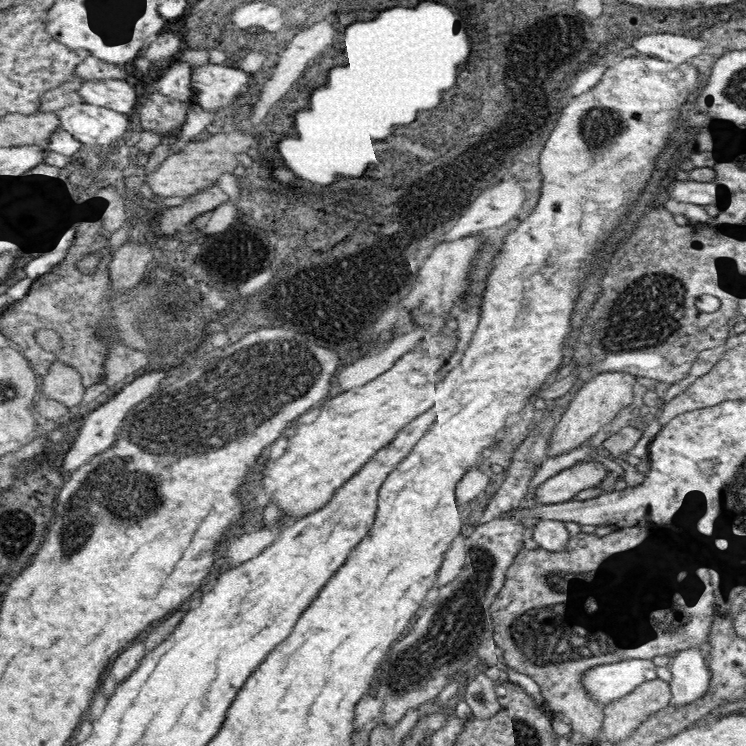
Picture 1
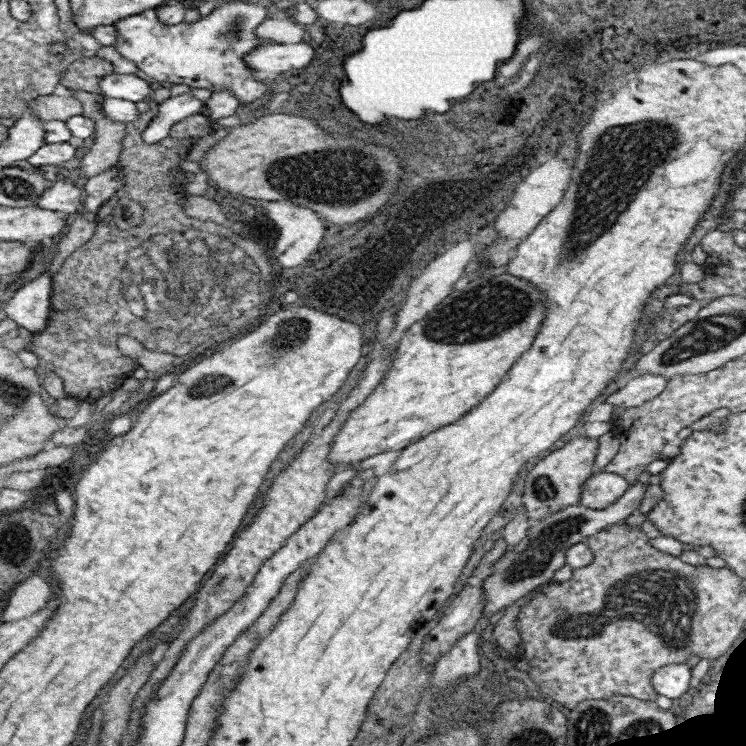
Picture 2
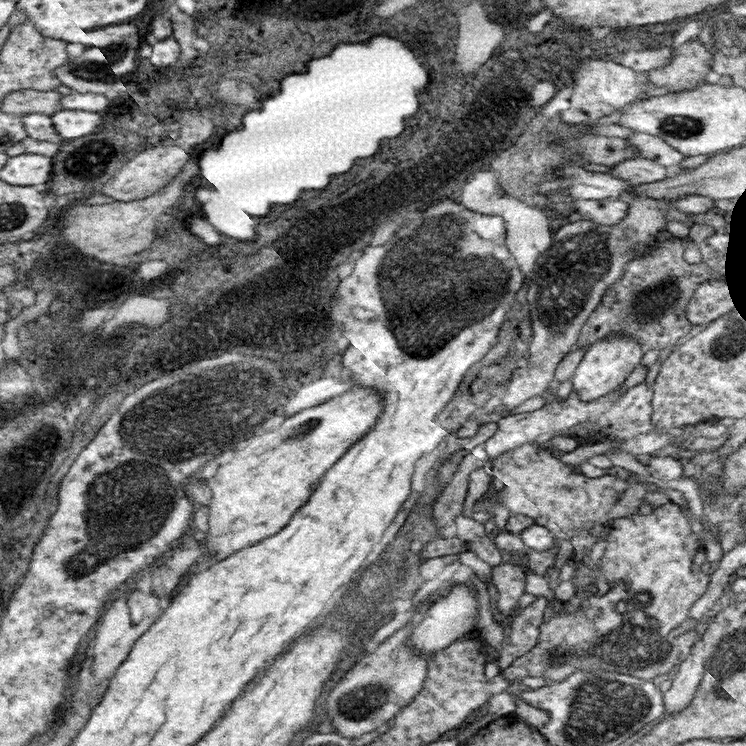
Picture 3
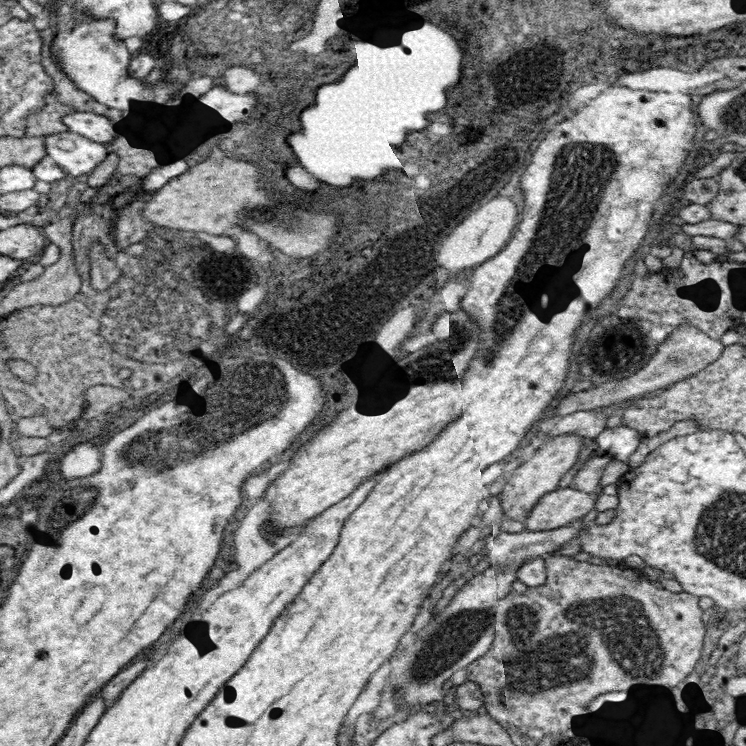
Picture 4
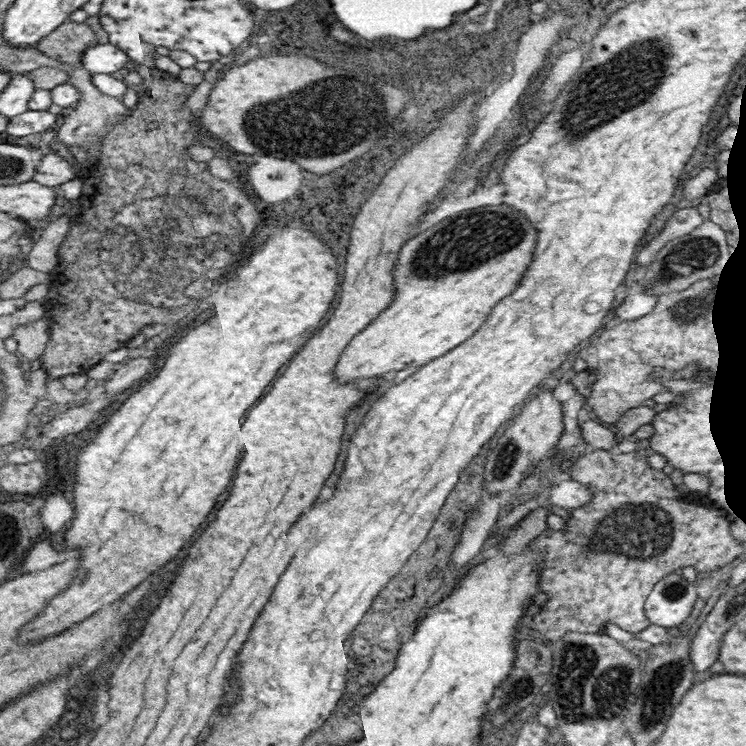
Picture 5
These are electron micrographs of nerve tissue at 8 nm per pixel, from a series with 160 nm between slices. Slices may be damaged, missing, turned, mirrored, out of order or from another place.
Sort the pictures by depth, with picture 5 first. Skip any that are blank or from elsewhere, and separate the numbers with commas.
5, 2, 4, 1, 3

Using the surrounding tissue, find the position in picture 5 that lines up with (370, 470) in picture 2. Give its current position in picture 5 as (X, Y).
(341, 413)

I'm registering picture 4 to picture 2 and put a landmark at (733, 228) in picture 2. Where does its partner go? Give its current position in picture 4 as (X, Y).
(700, 249)

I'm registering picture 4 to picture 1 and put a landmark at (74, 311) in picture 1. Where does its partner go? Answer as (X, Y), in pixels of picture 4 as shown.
(44, 340)

